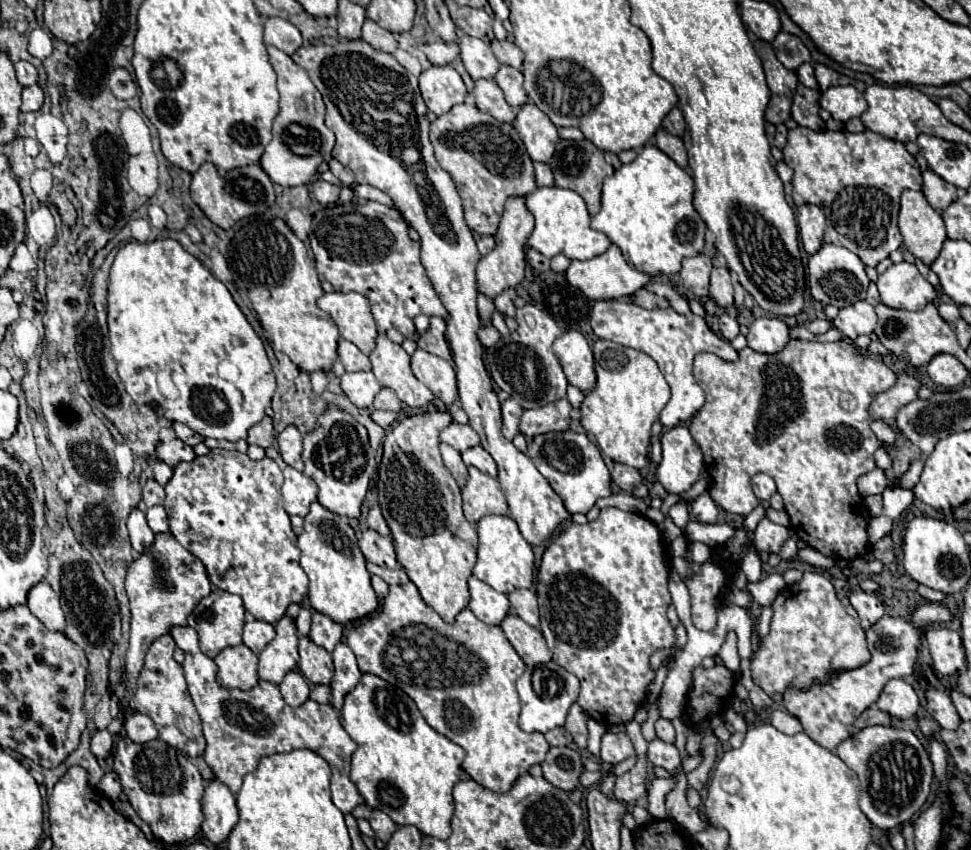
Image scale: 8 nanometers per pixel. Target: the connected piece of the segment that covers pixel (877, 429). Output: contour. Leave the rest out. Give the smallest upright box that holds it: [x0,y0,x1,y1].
[871,422,895,444]

